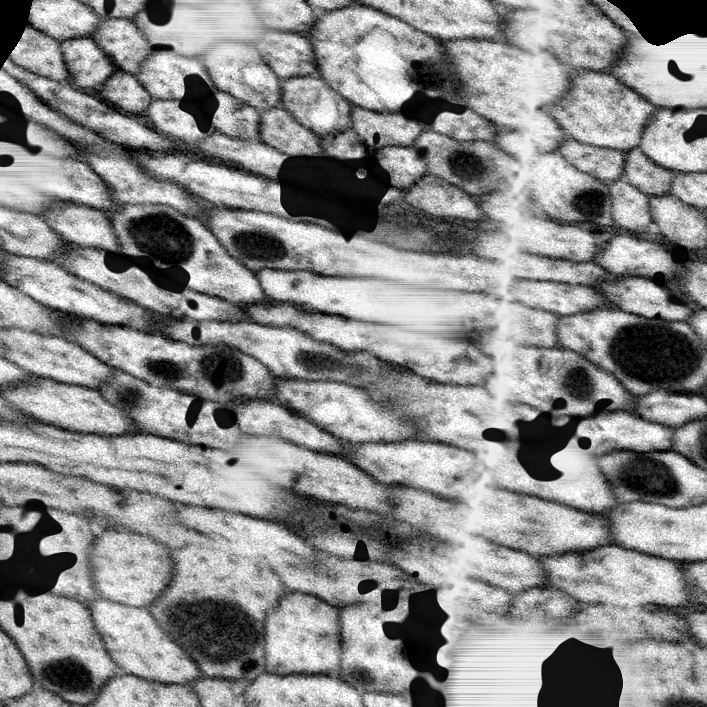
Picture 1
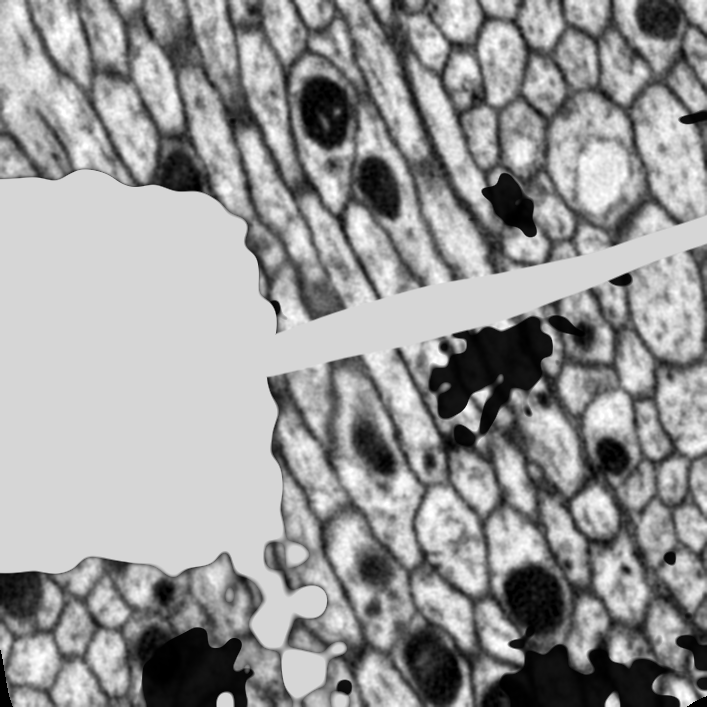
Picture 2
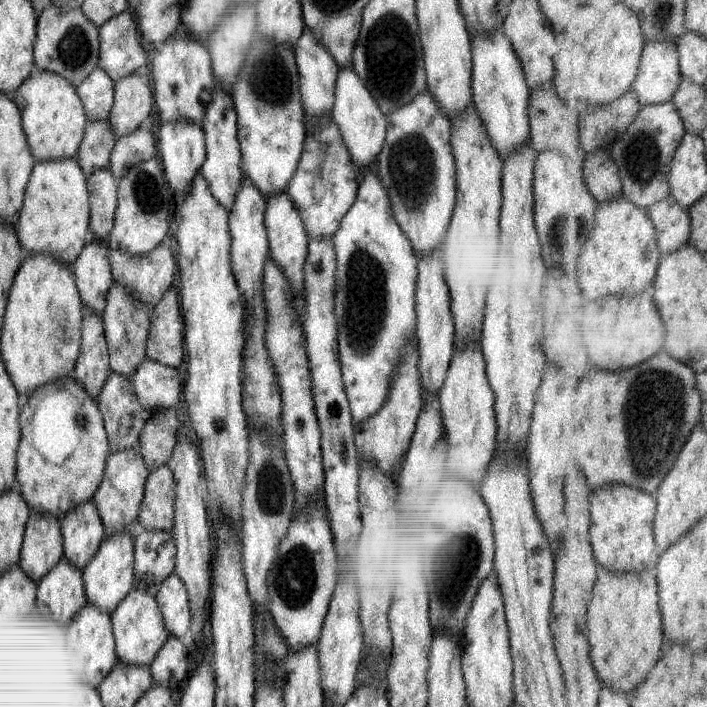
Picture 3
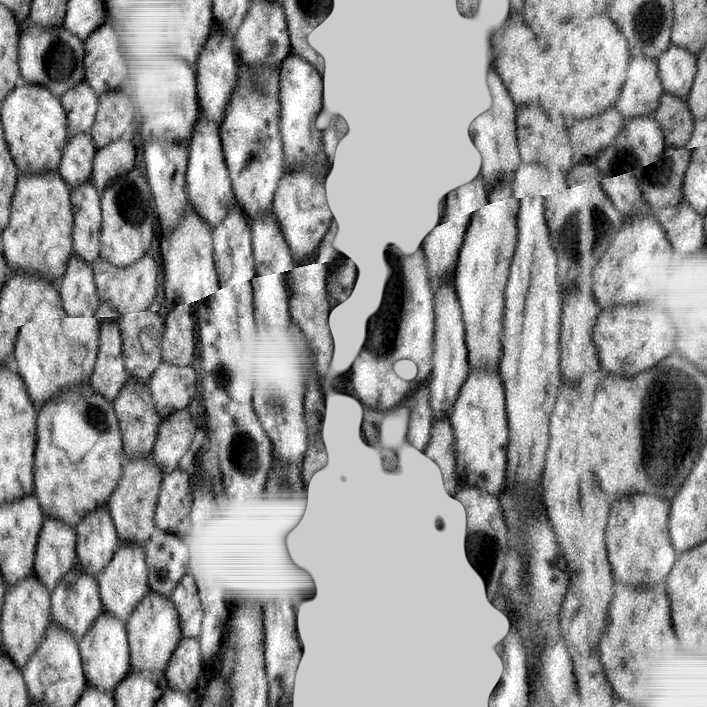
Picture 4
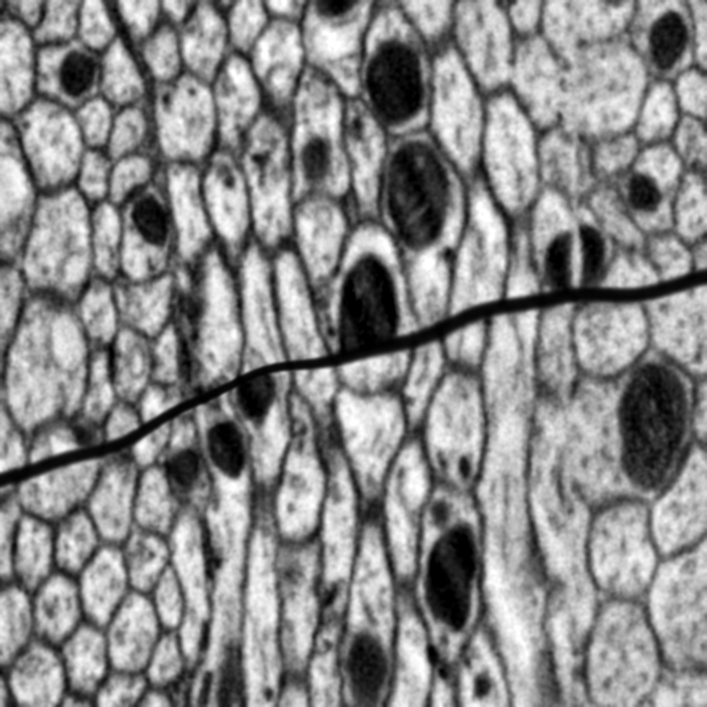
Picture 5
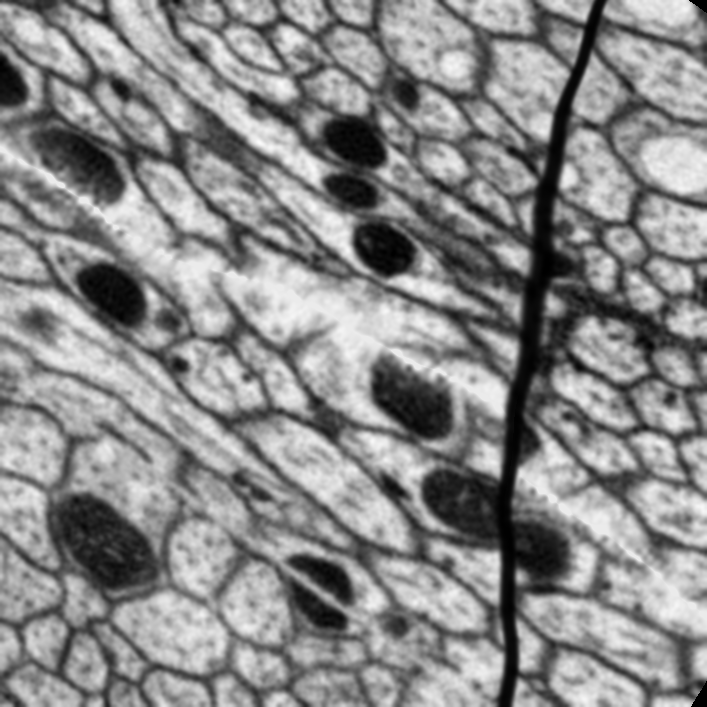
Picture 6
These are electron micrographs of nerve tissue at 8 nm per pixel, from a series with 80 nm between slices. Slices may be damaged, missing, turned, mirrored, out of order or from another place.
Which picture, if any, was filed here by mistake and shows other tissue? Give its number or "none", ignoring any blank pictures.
none

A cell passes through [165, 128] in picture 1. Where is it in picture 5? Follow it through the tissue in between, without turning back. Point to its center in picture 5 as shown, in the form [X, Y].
[166, 598]

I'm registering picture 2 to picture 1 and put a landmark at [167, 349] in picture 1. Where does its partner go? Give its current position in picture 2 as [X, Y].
[243, 188]

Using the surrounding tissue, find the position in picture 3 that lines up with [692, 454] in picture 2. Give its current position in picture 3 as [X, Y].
[72, 157]

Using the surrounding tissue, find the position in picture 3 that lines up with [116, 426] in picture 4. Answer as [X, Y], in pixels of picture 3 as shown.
[101, 429]

